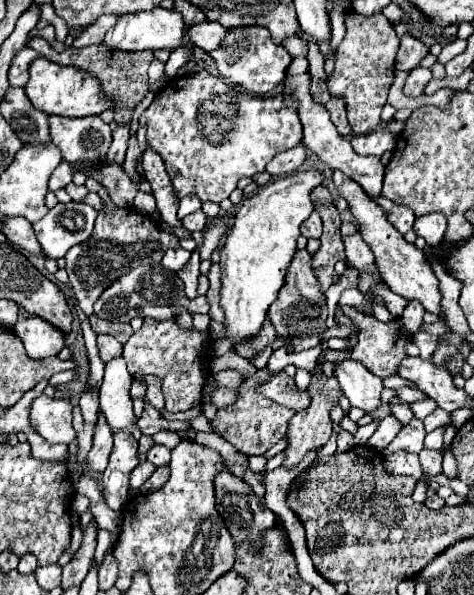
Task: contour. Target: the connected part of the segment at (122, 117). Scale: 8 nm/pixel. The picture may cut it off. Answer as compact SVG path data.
M35 35L35 37L29 37L27 41L27 47L33 47L39 55L45 55L45 59L51 59L59 65L73 65L73 67L79 67L83 71L89 71L93 75L97 75L97 79L101 79L103 83L103 89L107 95L111 95L115 101L117 101L117 107L115 107L115 121L117 123L131 123L131 113L133 109L145 99L145 95L149 93L149 87L147 87L147 67L149 63L153 61L153 51L137 51L137 53L125 53L125 51L111 51L107 49L105 45L89 45L89 47L83 47L83 49L75 49L75 47L69 47L65 51L55 51L47 39Z

